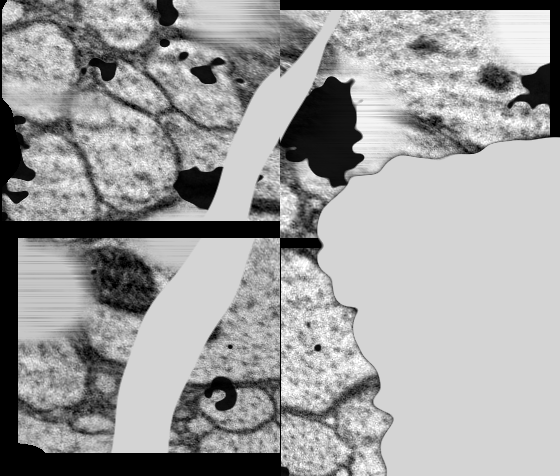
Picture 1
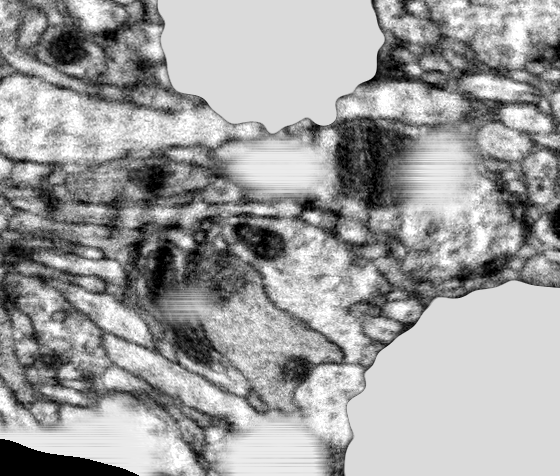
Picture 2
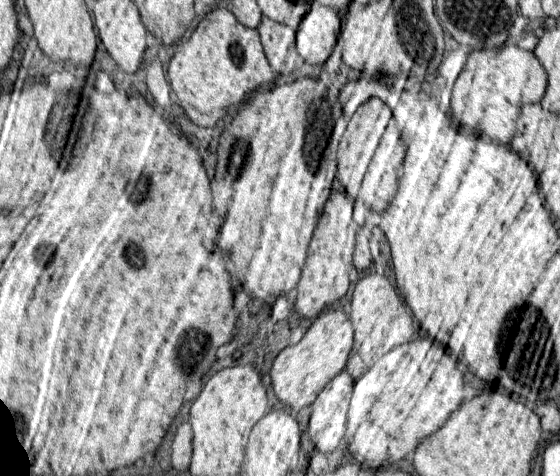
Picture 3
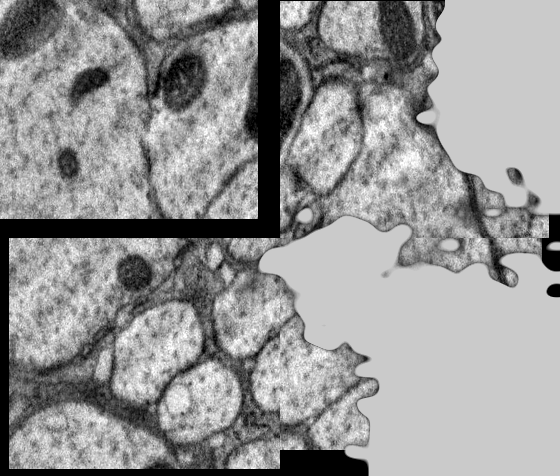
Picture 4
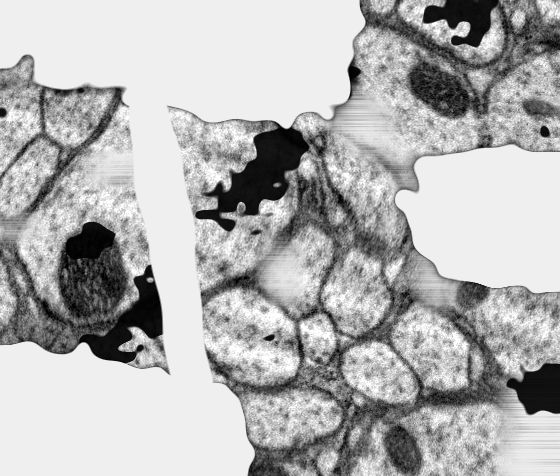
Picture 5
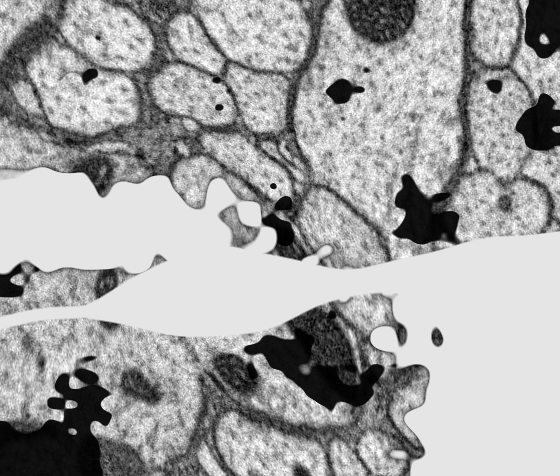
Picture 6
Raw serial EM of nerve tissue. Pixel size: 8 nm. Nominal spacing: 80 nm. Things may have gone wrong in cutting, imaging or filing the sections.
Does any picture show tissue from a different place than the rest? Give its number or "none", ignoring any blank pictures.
2

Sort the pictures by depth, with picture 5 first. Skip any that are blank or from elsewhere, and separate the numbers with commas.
5, 4, 6, 3, 1

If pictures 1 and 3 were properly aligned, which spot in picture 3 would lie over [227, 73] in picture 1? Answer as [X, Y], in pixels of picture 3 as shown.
[289, 356]

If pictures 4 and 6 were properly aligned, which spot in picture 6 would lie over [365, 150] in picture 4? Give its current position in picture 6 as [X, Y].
[381, 228]

